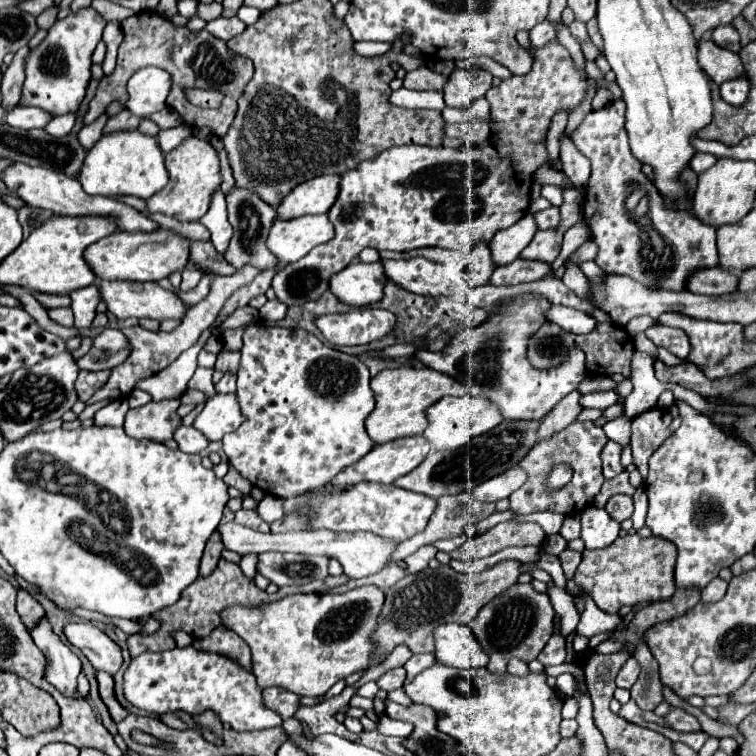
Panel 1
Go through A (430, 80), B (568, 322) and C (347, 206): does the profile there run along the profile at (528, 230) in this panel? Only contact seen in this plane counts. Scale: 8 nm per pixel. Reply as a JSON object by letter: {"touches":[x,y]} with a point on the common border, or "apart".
{"A":"apart","B":"apart","C":{"touches":[507,227]}}

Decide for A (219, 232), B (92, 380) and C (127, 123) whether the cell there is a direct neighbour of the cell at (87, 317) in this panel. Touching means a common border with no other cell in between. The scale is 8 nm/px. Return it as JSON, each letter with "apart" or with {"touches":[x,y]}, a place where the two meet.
{"A":"apart","B":"apart","C":"apart"}

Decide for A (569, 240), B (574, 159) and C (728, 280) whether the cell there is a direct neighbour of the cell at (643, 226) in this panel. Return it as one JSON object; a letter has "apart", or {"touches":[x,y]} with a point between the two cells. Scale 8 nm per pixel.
{"A":{"touches":[588,226]},"B":{"touches":[586,157]},"C":{"touches":[699,271]}}

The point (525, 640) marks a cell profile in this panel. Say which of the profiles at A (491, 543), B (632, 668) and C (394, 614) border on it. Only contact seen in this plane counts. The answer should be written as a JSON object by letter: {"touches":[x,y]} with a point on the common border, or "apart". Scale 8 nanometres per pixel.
{"A":"apart","B":"apart","C":{"touches":[492,599]}}

